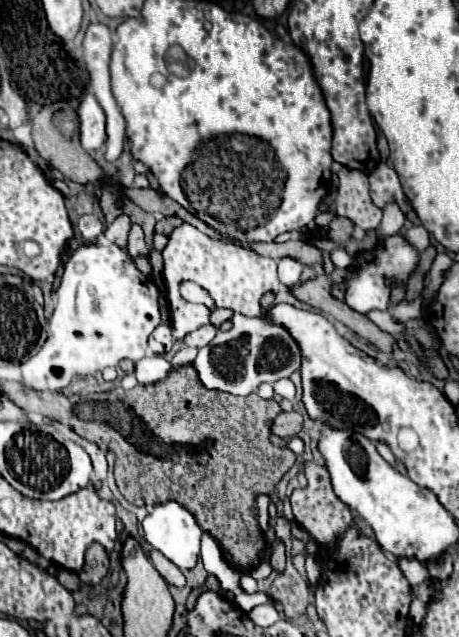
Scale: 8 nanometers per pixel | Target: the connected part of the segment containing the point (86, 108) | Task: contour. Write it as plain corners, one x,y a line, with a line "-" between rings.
85,95
81,105
77,107
79,119
79,139
85,151
95,151
105,141
105,113
99,109
95,95

